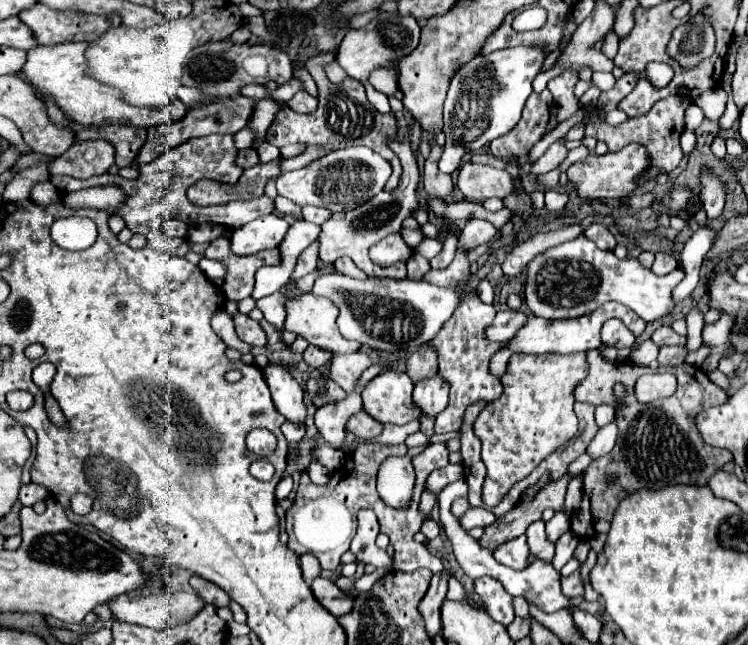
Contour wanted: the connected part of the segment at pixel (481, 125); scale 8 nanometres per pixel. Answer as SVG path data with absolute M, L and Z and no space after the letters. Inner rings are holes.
M518 45L510 49L492 51L488 55L476 55L454 73L454 77L450 79L446 101L444 101L446 145L440 157L442 173L456 171L462 165L462 157L468 151L468 147L484 147L492 139L508 133L520 121L524 103L532 93L532 79L538 75L546 57L548 53L538 45ZM480 87L486 87L490 91L490 101L484 111L484 117L480 107L468 107L468 109L462 107L462 93L476 91Z

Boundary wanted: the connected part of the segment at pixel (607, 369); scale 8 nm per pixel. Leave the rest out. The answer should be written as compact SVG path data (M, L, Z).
M592 349L586 353L588 359L588 377L584 381L580 381L580 385L576 385L574 389L574 397L576 401L582 403L592 403L592 405L614 405L614 395L612 395L612 387L614 383L622 381L628 389L634 389L636 379L642 375L644 367L634 365L632 361L624 361L624 363L610 363L606 361L598 349Z

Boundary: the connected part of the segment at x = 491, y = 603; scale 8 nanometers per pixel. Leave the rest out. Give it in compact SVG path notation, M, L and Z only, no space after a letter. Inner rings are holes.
M480 577L474 581L474 591L480 595L486 613L492 617L492 611L502 611L502 607L514 607L512 597L506 593L504 585L494 577Z

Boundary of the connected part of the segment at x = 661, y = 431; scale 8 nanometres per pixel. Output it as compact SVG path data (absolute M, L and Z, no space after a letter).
M682 363L672 371L678 379L678 389L672 397L654 403L640 403L636 395L626 397L626 403L618 413L620 433L616 447L608 455L594 459L586 469L584 499L580 511L570 521L576 537L590 539L596 533L606 533L618 503L638 489L662 489L672 483L706 485L712 473L732 461L728 449L708 445L696 427L696 415L702 409L724 403L724 391L696 365Z

